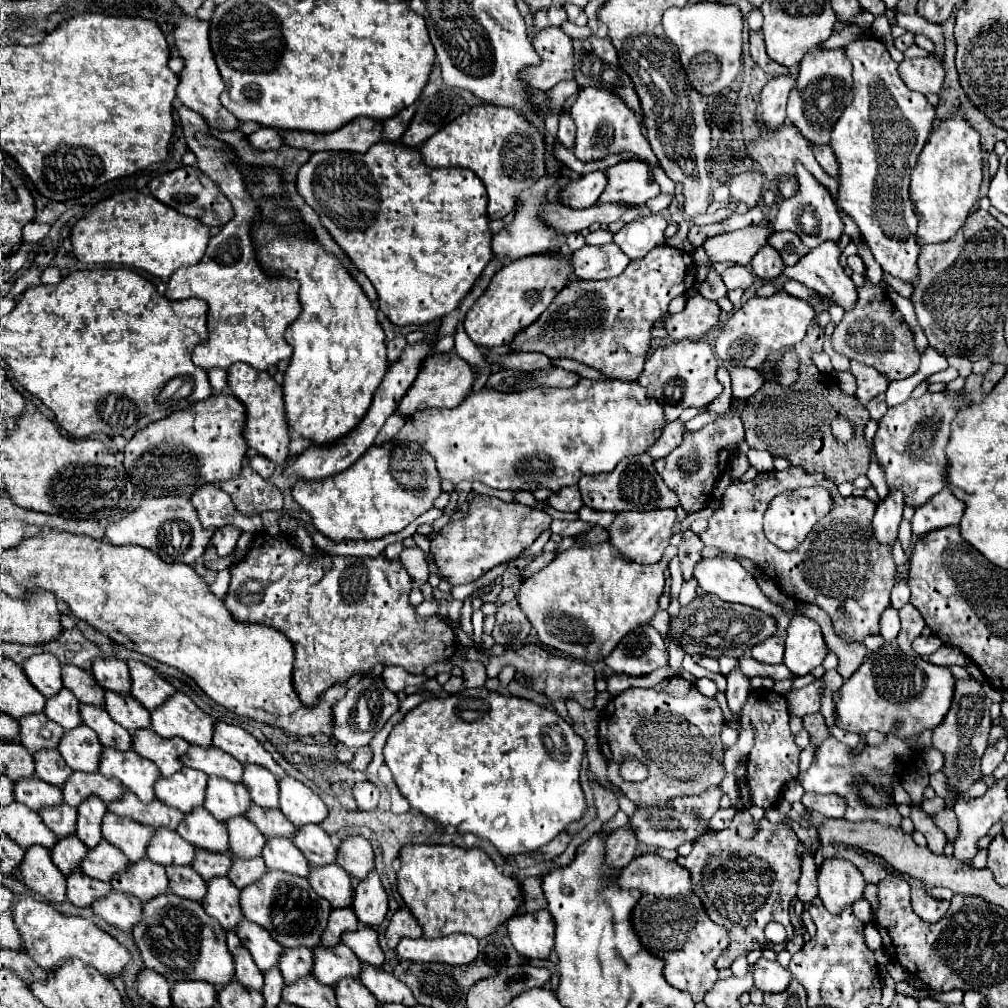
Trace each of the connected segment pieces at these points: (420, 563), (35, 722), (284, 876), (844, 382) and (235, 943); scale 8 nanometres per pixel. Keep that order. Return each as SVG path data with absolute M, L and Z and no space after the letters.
M410 545L410 547L404 547L402 555L400 555L400 561L402 565L406 567L408 575L414 579L416 585L422 585L428 581L428 565L426 565L426 559L424 559L424 553L418 545Z
M38 713L38 717L22 717L18 723L18 739L30 753L36 753L38 749L56 749L64 733L64 729L60 725L54 725L54 721L50 721L44 713Z
M270 869L258 879L254 885L246 885L240 891L240 907L248 921L262 925L282 947L308 947L314 949L320 945L320 937L326 929L330 903L310 889L308 879L292 877L290 873L282 873Z
M836 371L834 375L836 375L838 385L840 385L840 389L844 393L848 393L848 395L854 395L856 393L856 381L854 381L854 375L852 373L848 373L848 371Z
M226 931L226 943L228 943L228 951L234 957L234 977L238 979L240 985L244 985L246 989L256 989L260 991L264 985L264 975L262 971L254 965L254 959L250 957L250 951L242 945L242 941L238 939L238 935L234 931Z

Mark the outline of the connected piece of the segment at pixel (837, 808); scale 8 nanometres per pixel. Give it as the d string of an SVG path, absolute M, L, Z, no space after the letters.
M804 793L802 803L806 805L806 809L816 811L820 815L826 817L844 817L846 811L846 803L842 801L842 797L838 795L814 795L814 793Z

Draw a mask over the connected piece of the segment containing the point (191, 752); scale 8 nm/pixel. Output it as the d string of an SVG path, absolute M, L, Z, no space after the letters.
M190 745L186 751L186 757L182 757L182 763L192 769L200 769L206 775L218 775L226 777L234 783L242 781L242 765L240 761L234 761L228 753L222 753L218 747L202 749L200 745Z

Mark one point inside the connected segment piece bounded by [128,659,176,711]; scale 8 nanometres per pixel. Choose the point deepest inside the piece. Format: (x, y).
(147, 686)

